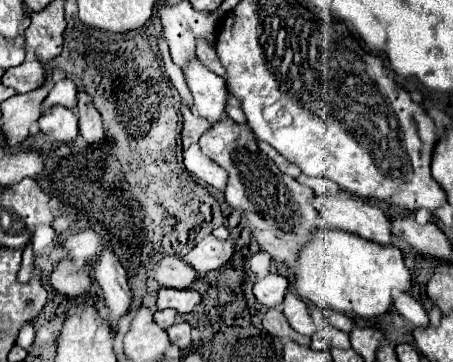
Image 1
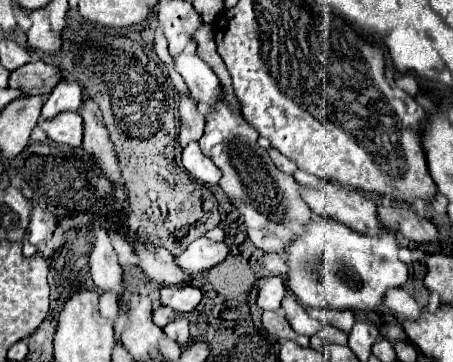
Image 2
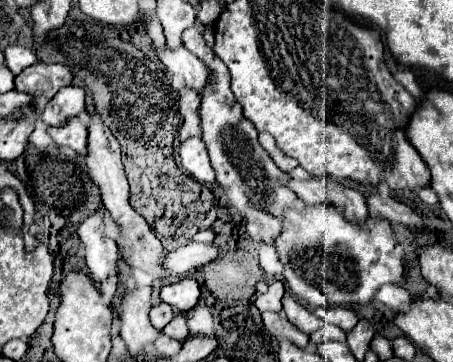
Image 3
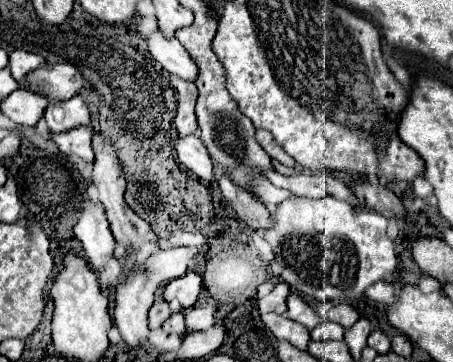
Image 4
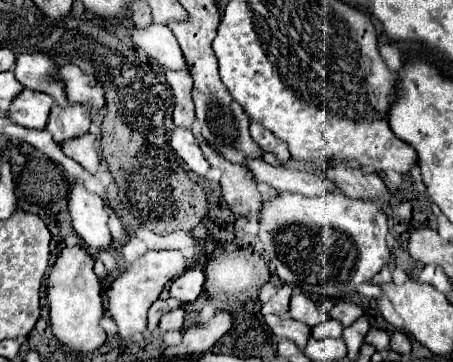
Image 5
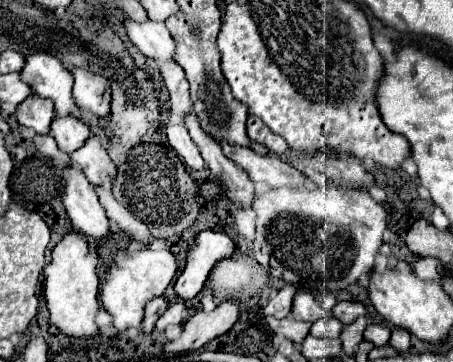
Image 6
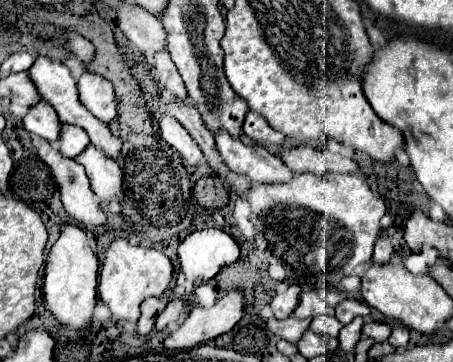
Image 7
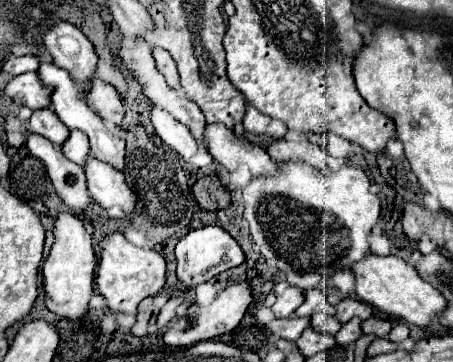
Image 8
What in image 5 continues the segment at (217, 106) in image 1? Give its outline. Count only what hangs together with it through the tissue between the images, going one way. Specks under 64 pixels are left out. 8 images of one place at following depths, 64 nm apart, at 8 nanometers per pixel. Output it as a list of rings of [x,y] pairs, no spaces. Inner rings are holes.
[[[150,24],[146,28],[134,26],[132,40],[138,48],[142,48],[150,58],[160,62],[164,68],[188,70],[188,66],[184,64],[184,56],[180,56],[180,46],[168,26],[164,24]]]

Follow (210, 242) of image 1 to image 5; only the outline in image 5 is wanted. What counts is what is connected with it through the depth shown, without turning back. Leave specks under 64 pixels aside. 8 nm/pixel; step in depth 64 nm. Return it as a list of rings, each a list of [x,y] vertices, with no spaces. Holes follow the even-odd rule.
[[[148,250],[144,256],[134,260],[130,266],[124,266],[114,282],[106,290],[106,308],[118,326],[122,338],[130,338],[136,332],[146,330],[146,312],[152,302],[160,296],[166,282],[178,278],[184,272],[184,256],[180,250]]]

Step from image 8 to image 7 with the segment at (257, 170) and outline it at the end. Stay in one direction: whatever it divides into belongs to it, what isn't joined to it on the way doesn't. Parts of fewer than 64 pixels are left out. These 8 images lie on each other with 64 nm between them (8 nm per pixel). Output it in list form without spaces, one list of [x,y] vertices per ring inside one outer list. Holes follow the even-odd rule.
[[[218,130],[214,132],[214,140],[216,140],[216,150],[220,152],[224,164],[236,172],[236,174],[250,174],[250,178],[254,182],[284,182],[284,180],[290,180],[292,178],[292,172],[284,166],[284,162],[268,148],[264,146],[248,146],[236,138],[232,138],[226,130]]]

